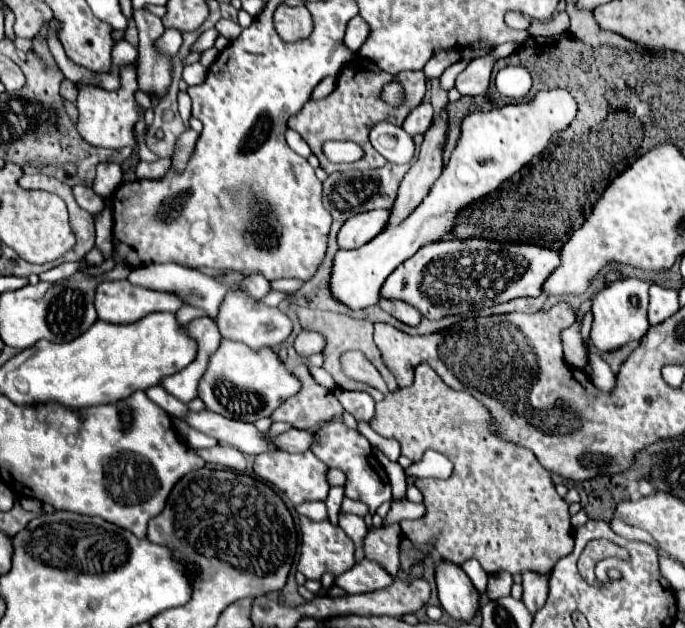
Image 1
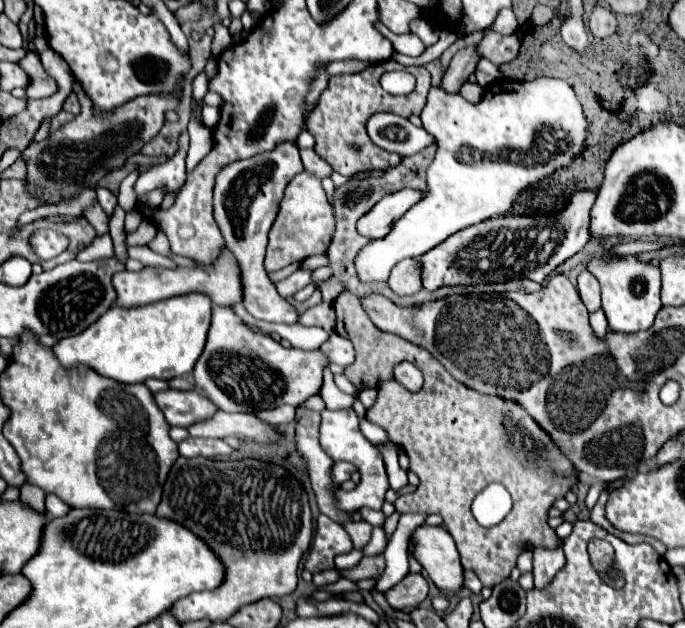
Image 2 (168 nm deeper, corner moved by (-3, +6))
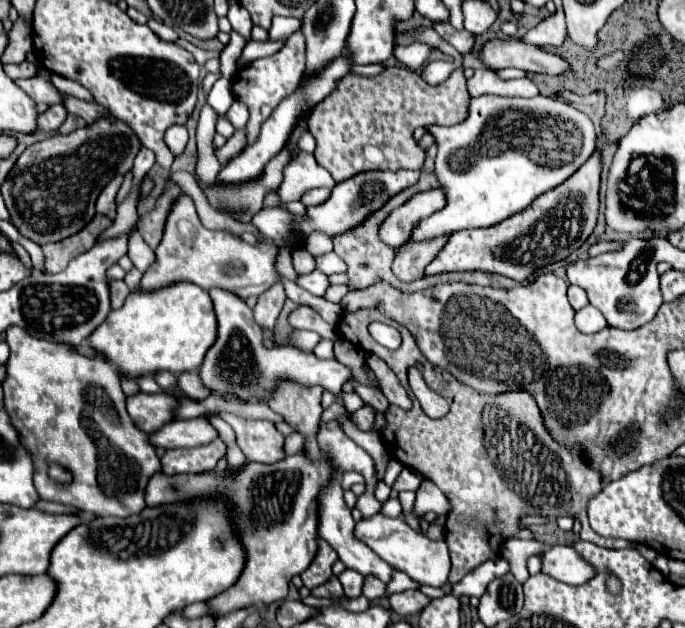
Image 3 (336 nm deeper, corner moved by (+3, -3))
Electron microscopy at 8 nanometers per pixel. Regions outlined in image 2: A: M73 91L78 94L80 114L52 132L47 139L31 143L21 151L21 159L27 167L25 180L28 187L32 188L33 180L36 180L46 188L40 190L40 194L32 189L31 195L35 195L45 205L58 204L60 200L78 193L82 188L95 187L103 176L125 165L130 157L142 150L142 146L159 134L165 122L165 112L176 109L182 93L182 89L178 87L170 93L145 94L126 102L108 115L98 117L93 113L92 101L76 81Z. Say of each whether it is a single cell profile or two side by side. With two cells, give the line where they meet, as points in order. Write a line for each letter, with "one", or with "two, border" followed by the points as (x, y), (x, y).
A: one

